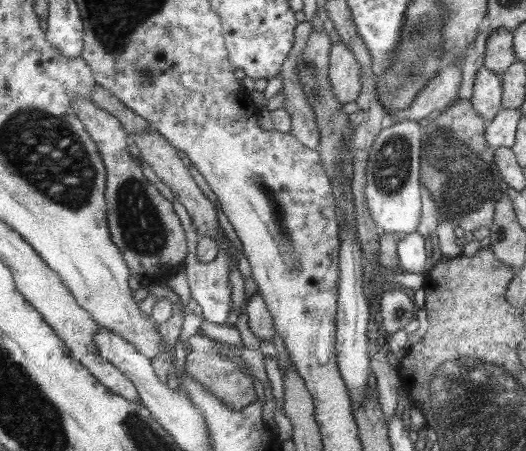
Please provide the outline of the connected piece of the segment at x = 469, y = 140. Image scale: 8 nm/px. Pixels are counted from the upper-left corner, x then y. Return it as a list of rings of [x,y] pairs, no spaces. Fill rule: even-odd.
[[[458,99],[444,112],[424,122],[424,139],[421,141],[421,186],[425,186],[439,210],[439,220],[458,219],[480,210],[485,202],[497,202],[505,192],[505,187],[498,184],[498,170],[492,166],[492,154],[488,142],[484,140],[484,118],[477,113],[468,99]]]

